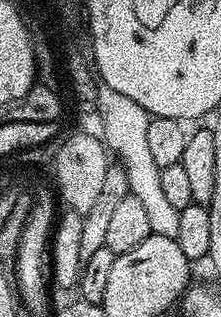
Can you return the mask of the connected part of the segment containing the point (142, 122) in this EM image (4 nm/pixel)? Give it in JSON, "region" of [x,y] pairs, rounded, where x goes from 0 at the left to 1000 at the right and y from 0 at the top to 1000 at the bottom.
{"region":[[[452,268],[443,281],[434,350],[448,397],[466,407],[462,445],[516,495],[520,486],[538,495],[525,498],[534,521],[557,527],[588,609],[620,618],[624,637],[656,656],[683,732],[710,744],[792,751],[819,707],[819,681],[814,666],[783,656],[783,644],[765,644],[765,628],[729,596],[729,543],[670,464],[665,404],[688,363],[670,360],[656,341],[638,341],[620,315],[584,315],[584,303],[511,290],[511,278]]]}

